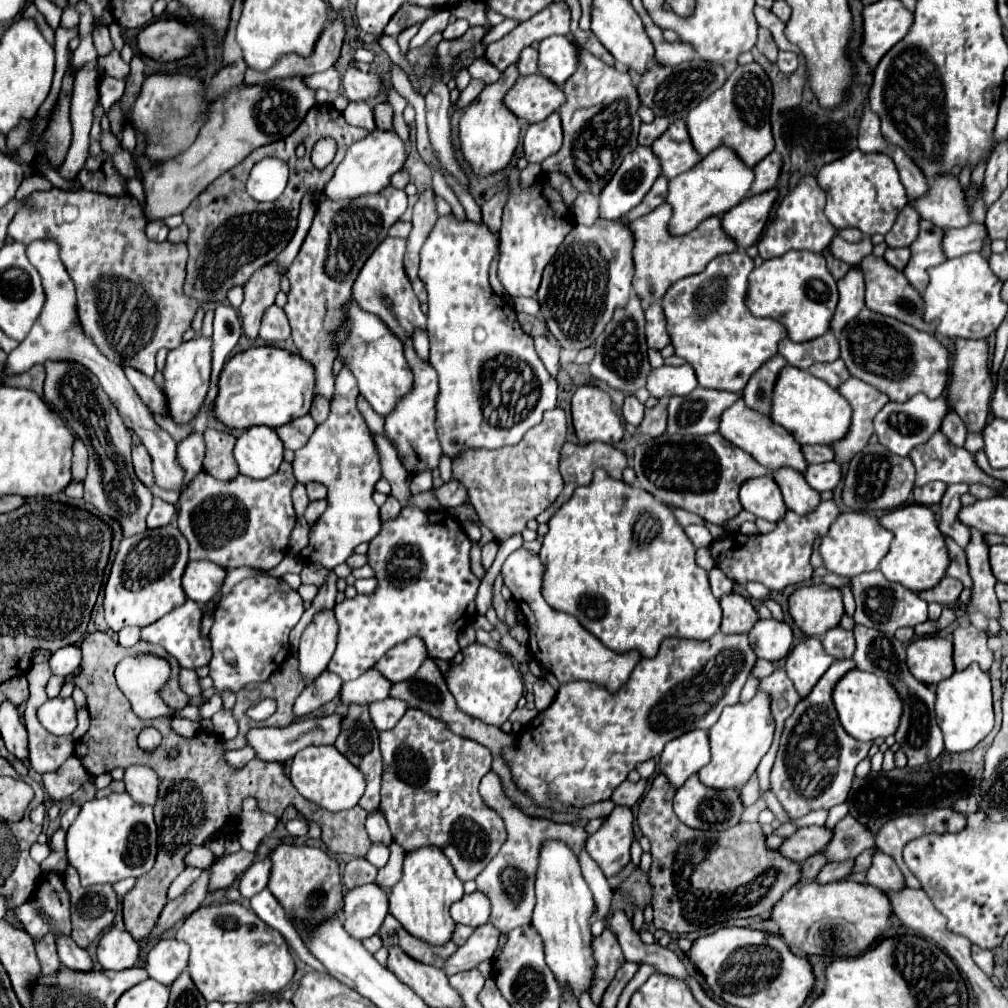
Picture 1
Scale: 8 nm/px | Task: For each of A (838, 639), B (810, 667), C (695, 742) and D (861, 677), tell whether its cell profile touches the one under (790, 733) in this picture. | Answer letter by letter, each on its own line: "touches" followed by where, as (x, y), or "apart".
A: touches (843, 658)
B: touches (819, 679)
C: apart
D: touches (837, 710)

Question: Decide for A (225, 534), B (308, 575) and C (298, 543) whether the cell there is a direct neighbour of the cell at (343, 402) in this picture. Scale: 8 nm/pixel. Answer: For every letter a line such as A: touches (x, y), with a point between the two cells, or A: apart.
A: touches (293, 473)
B: touches (320, 564)
C: touches (308, 541)

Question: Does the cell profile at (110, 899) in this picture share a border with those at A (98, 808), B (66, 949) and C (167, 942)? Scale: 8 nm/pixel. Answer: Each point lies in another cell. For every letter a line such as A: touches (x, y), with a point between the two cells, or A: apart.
A: touches (80, 879)
B: touches (77, 943)
C: apart

